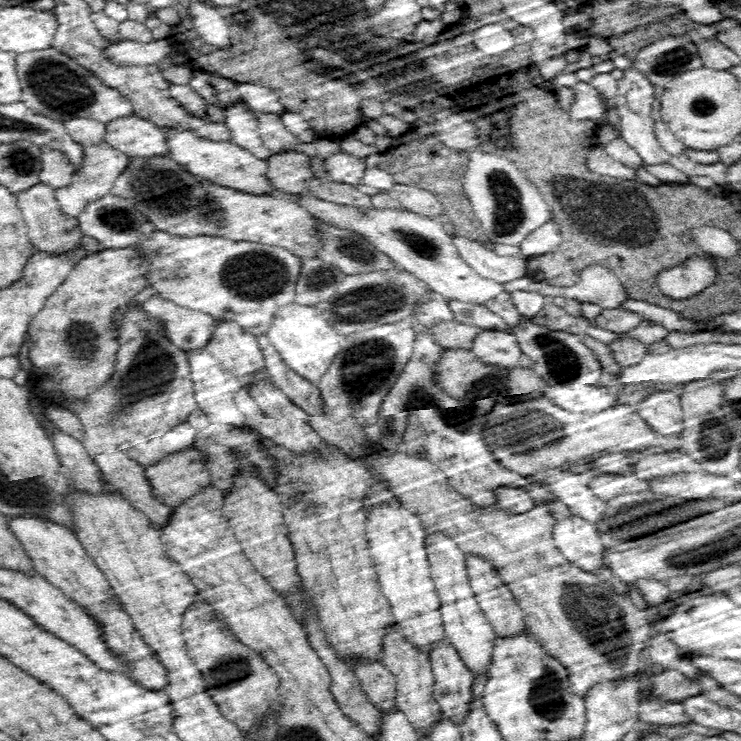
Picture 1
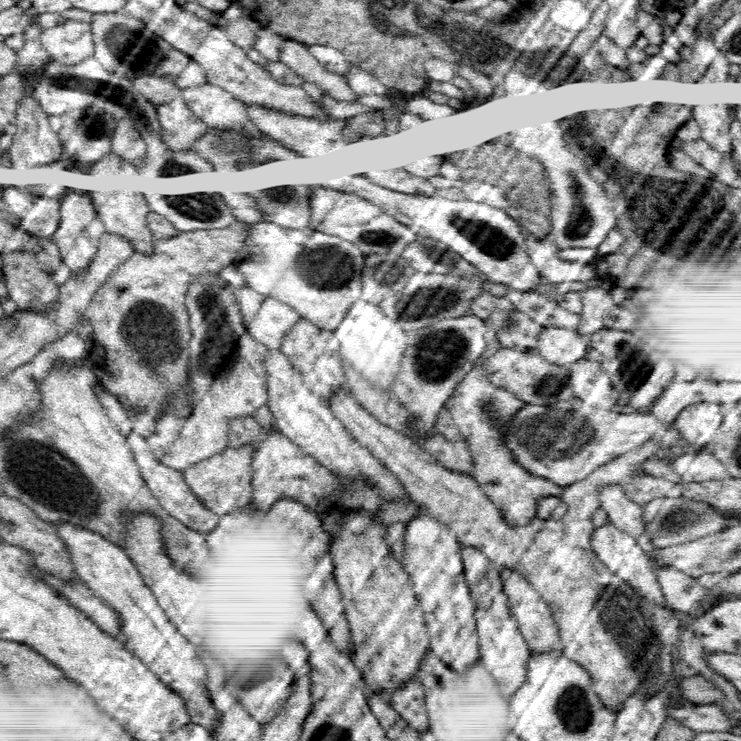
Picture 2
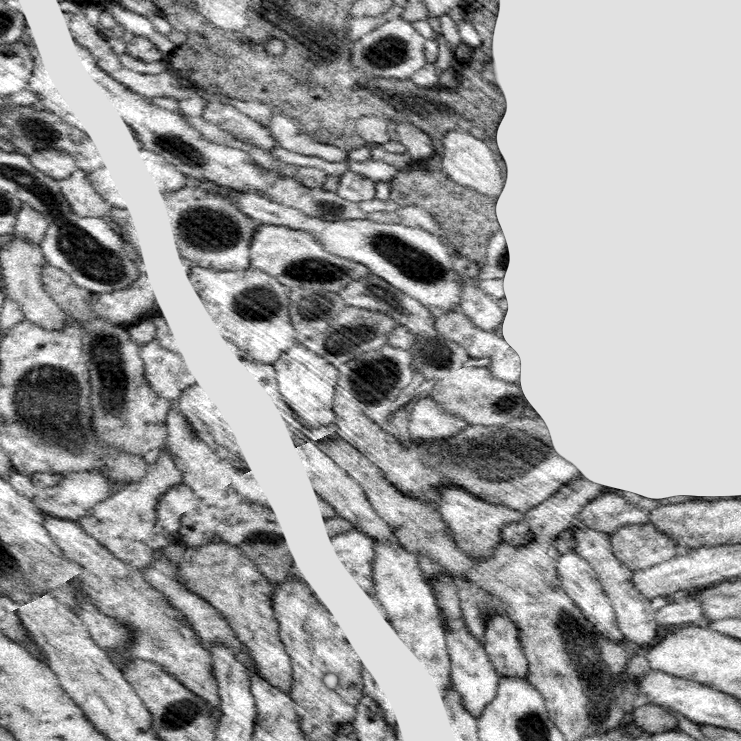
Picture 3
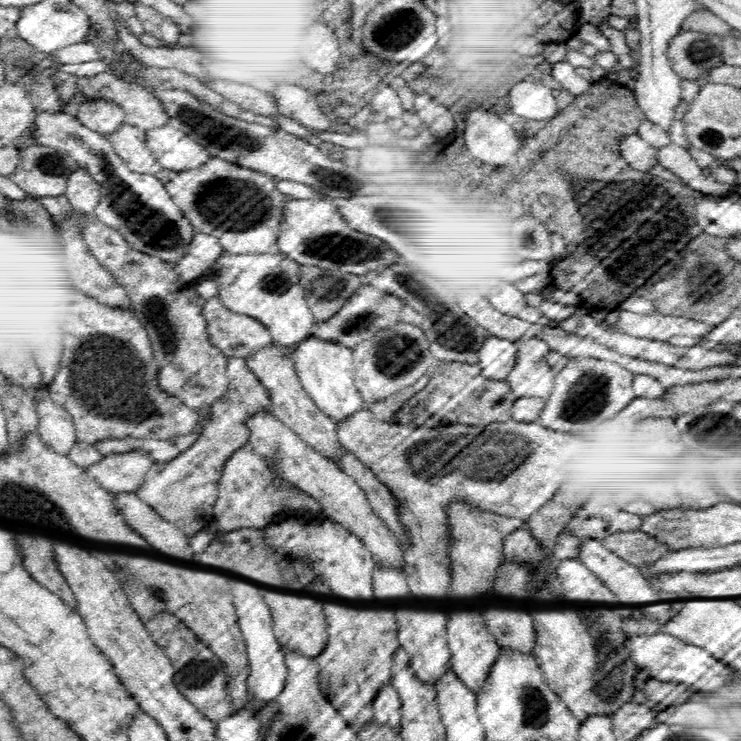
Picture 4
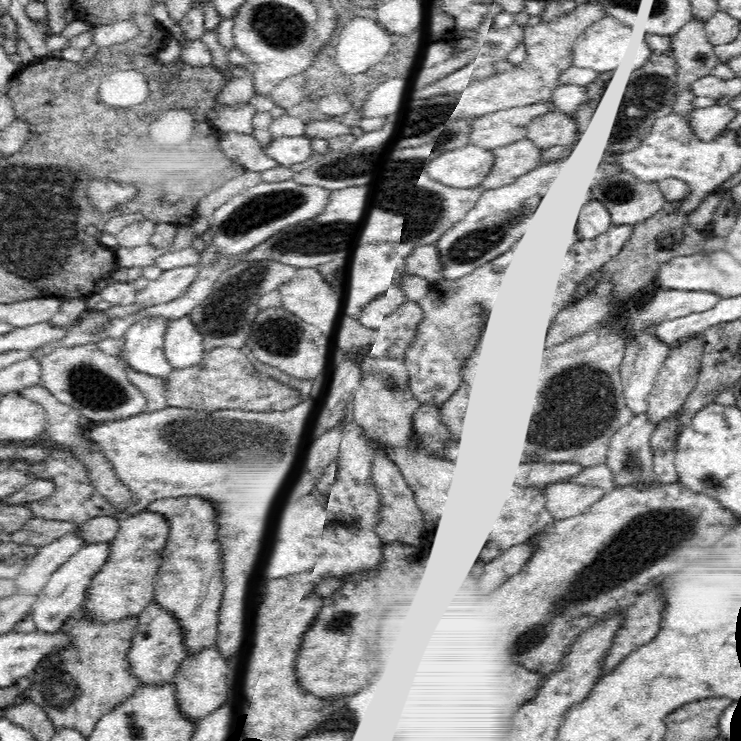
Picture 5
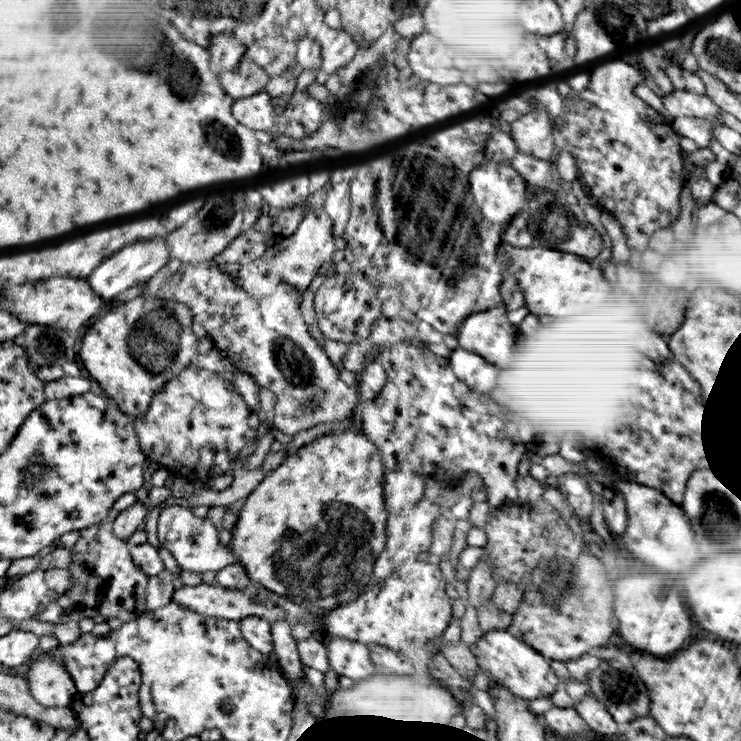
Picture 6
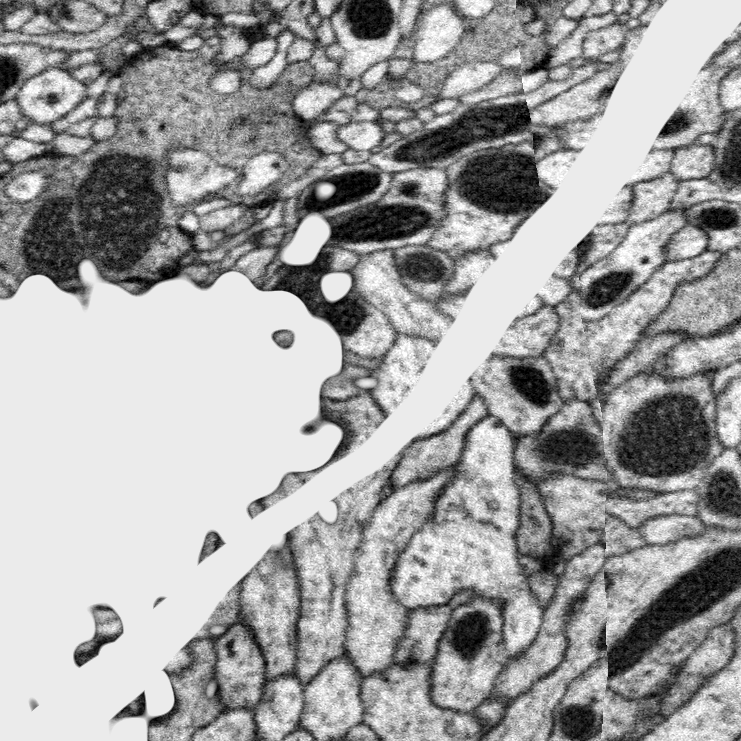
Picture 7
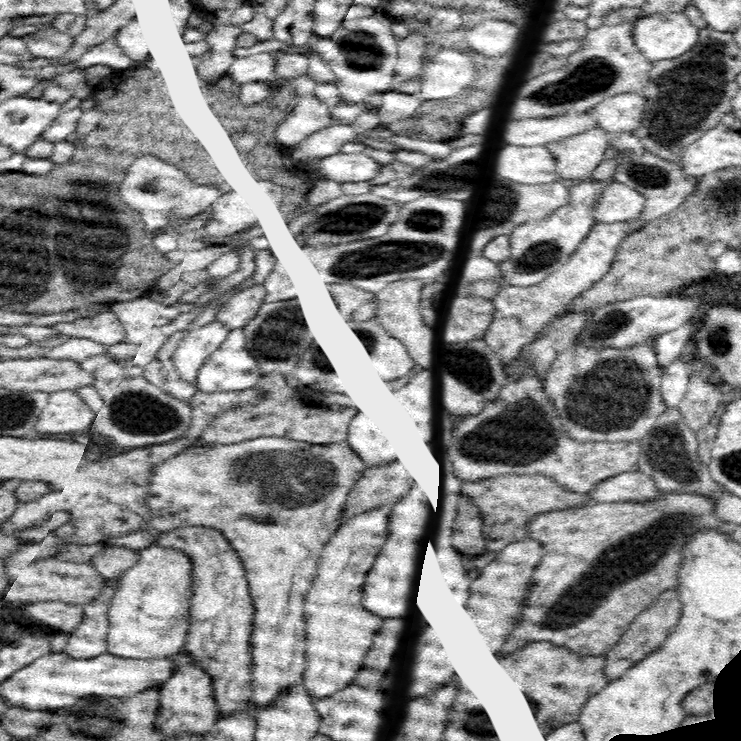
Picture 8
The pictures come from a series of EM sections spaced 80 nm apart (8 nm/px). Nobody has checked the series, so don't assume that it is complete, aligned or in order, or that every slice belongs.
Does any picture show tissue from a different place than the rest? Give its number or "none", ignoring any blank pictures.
6

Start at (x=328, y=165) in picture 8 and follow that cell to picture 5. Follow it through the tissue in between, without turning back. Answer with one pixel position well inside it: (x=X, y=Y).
(x=287, y=151)

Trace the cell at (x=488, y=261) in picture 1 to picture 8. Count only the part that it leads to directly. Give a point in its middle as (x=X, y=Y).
(x=239, y=308)

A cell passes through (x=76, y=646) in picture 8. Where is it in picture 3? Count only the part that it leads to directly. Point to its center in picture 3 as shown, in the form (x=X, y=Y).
(x=579, y=581)

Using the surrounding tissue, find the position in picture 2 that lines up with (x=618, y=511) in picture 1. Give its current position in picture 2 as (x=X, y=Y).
(x=649, y=510)

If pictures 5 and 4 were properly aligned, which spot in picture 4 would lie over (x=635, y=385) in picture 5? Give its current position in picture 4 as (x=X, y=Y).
(x=50, y=364)

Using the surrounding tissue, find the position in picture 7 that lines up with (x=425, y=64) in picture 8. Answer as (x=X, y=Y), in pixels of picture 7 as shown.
(x=422, y=27)

